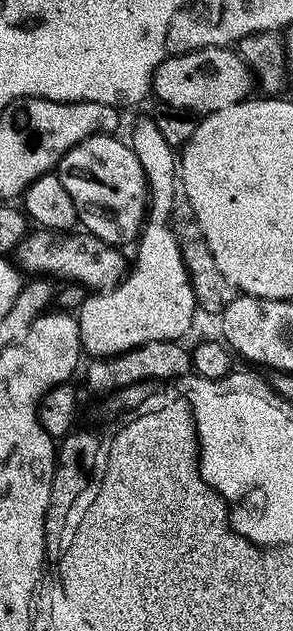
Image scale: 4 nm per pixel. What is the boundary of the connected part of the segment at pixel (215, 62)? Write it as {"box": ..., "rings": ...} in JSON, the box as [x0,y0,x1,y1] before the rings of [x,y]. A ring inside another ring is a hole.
{"box":[153,48,253,116],"rings":[[[209,48],[164,58],[155,73],[153,94],[160,98],[158,101],[164,106],[206,116],[248,101],[252,97],[251,78],[253,82],[253,71],[244,62],[242,53],[231,48]]]}

